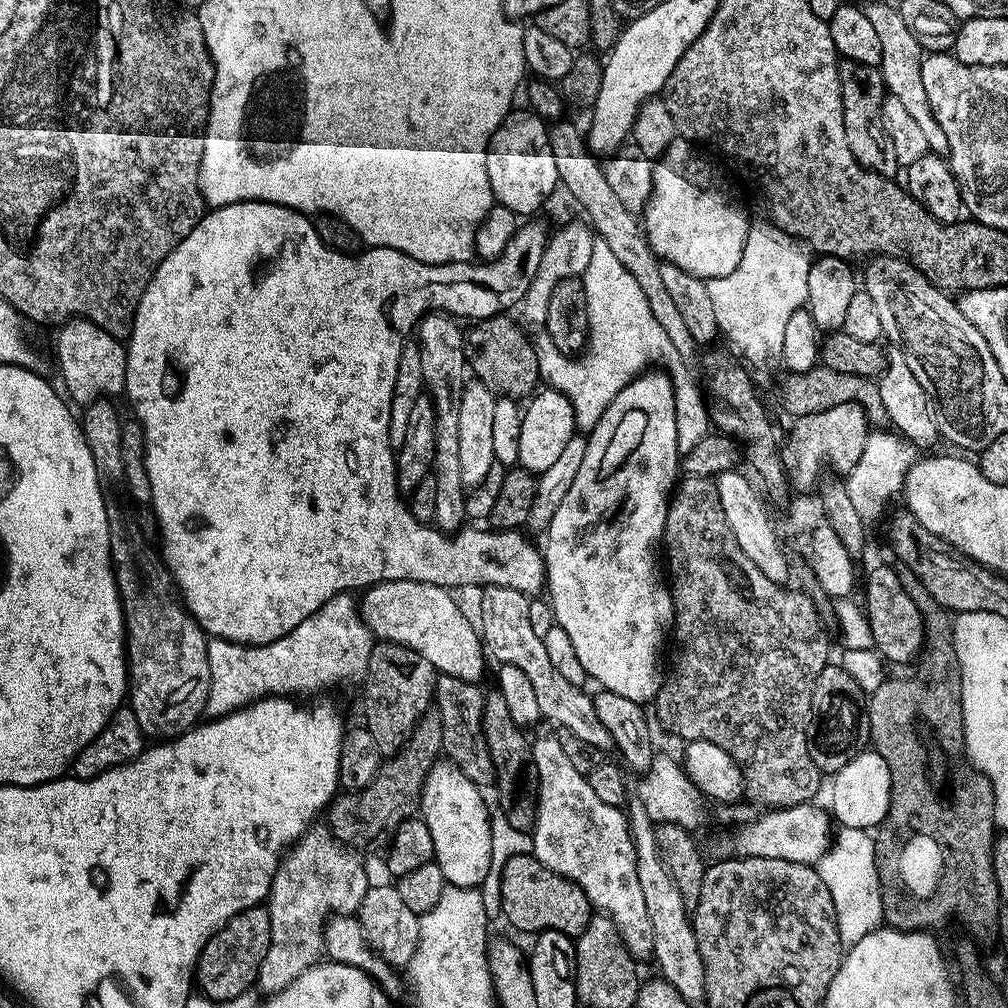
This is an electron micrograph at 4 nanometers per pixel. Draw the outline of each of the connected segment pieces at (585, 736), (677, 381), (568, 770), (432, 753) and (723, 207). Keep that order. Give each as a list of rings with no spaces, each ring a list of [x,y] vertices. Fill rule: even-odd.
[[[493,584],[487,585],[483,592],[484,597],[480,600],[478,631],[483,639],[487,655],[491,659],[493,656],[500,664],[518,666],[518,669],[530,678],[530,683],[534,686],[535,697],[538,698],[538,710],[545,721],[553,720],[553,725],[570,730],[570,734],[582,738],[582,742],[586,742],[593,750],[611,749],[613,747],[612,739],[606,726],[602,726],[602,722],[598,722],[598,714],[594,714],[592,696],[584,693],[585,689],[581,685],[566,682],[566,678],[562,678],[562,674],[558,674],[558,670],[554,670],[554,665],[550,662],[550,654],[546,654],[543,636],[534,634],[534,629],[530,627],[529,597],[518,590],[510,590],[510,586],[494,586]]]
[[[597,239],[590,266],[584,271],[582,281],[588,307],[588,333],[585,360],[560,353],[554,342],[545,334],[535,337],[534,343],[538,358],[540,380],[547,387],[558,390],[570,398],[574,406],[577,429],[590,430],[600,421],[606,406],[627,384],[649,367],[659,366],[672,379],[676,421],[678,422],[678,446],[681,453],[694,450],[702,438],[710,431],[710,417],[705,393],[701,385],[692,377],[689,365],[680,357],[678,350],[670,346],[666,330],[658,326],[658,318],[650,311],[650,302],[642,292],[642,286],[634,282],[634,274],[618,262],[617,256],[610,251],[606,242]],[[648,360],[652,364],[648,364]]]
[[[555,731],[540,732],[530,740],[534,766],[538,770],[538,794],[536,795],[536,825],[531,830],[533,848],[531,855],[542,866],[554,870],[562,878],[574,882],[586,894],[593,909],[609,916],[618,926],[620,937],[628,947],[633,960],[643,962],[649,959],[654,950],[654,926],[650,924],[650,913],[646,910],[646,898],[642,895],[642,886],[638,883],[638,866],[634,854],[634,842],[628,829],[627,815],[614,806],[606,806],[590,786],[587,775],[579,772],[566,758],[562,742],[558,742]]]
[[[429,710],[412,727],[408,741],[381,763],[368,786],[360,792],[345,791],[333,799],[326,812],[326,824],[333,836],[352,850],[368,848],[379,840],[387,841],[396,827],[419,809],[424,780],[429,768],[441,759],[443,747],[442,718]]]
[[[677,138],[670,142],[663,156],[652,165],[652,197],[642,213],[642,227],[655,256],[665,264],[678,266],[686,274],[694,274],[700,280],[722,278],[731,275],[741,259],[742,246],[748,236],[750,219],[748,212],[736,201],[720,172],[704,156],[695,152],[693,141]]]

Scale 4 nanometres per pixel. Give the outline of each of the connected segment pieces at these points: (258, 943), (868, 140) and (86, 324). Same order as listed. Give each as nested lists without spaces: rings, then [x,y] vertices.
[[[257,906],[242,910],[230,918],[206,942],[196,960],[194,984],[211,1000],[238,998],[257,983],[260,963],[270,946],[270,924],[267,907]]]
[[[841,59],[840,89],[842,90],[842,118],[846,126],[846,143],[856,163],[880,176],[895,177],[898,172],[896,147],[882,126],[882,102],[886,95],[884,79],[877,66],[866,66],[853,60]]]
[[[73,318],[59,325],[57,332],[60,333],[56,336],[56,364],[64,379],[63,391],[73,405],[87,406],[95,400],[116,398],[124,392],[128,349],[117,337],[83,318]]]

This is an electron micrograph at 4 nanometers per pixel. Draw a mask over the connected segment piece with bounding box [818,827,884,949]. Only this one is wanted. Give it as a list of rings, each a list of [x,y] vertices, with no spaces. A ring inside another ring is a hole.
[[[841,827],[835,833],[834,843],[822,857],[818,871],[822,882],[830,890],[830,898],[834,898],[834,914],[838,922],[840,943],[845,949],[853,948],[866,934],[876,931],[884,924],[884,911],[882,910],[882,893],[880,892],[879,878],[854,878],[854,872],[848,870],[848,856],[844,856],[844,836],[848,840],[848,828]]]

